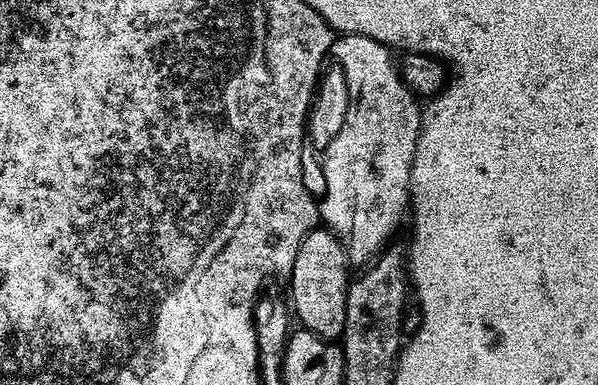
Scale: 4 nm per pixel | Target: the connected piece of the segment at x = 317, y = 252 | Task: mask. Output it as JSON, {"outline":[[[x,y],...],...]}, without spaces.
{"outline":[[[324,226],[314,228],[307,234],[307,238],[303,238],[299,254],[295,254],[295,266],[287,276],[288,299],[291,301],[291,312],[296,323],[308,332],[314,332],[319,338],[340,341],[347,318],[350,279],[351,268],[345,258],[345,248],[336,234]]]}

